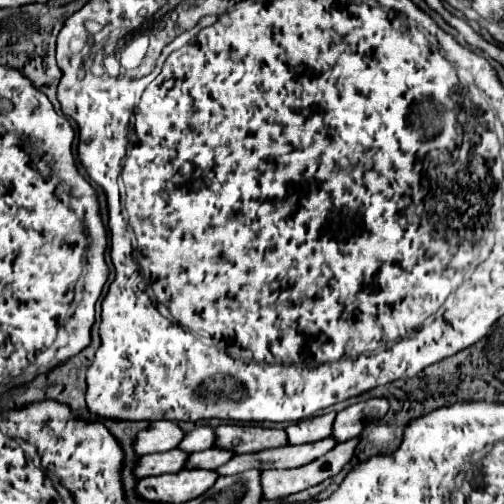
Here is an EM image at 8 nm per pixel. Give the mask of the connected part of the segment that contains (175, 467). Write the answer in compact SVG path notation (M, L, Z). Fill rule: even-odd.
M174 448L174 450L168 450L168 452L158 452L158 454L146 454L146 456L140 458L138 468L134 470L134 474L138 478L172 474L172 472L178 472L186 466L188 456L190 454L186 454L180 448Z

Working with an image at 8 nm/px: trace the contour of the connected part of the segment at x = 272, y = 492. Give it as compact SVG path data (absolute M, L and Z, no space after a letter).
M352 438L348 442L338 444L330 454L324 454L322 458L300 466L300 468L288 468L288 470L264 470L262 472L262 488L266 500L278 500L286 498L294 492L306 490L310 486L320 484L326 478L336 476L346 462L354 456L354 450L358 446L360 438Z

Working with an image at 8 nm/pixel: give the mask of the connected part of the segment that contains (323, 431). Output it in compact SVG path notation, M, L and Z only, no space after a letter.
M328 412L328 414L316 416L316 418L308 418L308 420L300 420L300 422L290 424L286 428L288 442L290 444L306 444L306 442L316 442L316 440L330 436L332 426L334 426L334 418L336 418L336 412Z

